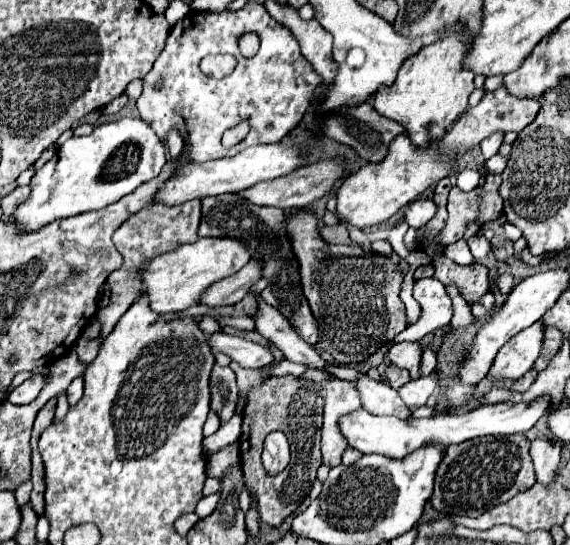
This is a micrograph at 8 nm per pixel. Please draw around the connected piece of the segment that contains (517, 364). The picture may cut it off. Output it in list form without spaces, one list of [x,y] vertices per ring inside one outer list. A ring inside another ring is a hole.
[[[537,321],[535,325],[519,331],[513,337],[513,341],[507,341],[507,345],[499,349],[489,375],[495,379],[523,377],[533,367],[535,359],[539,357],[543,349],[543,337],[545,337],[543,321]]]

